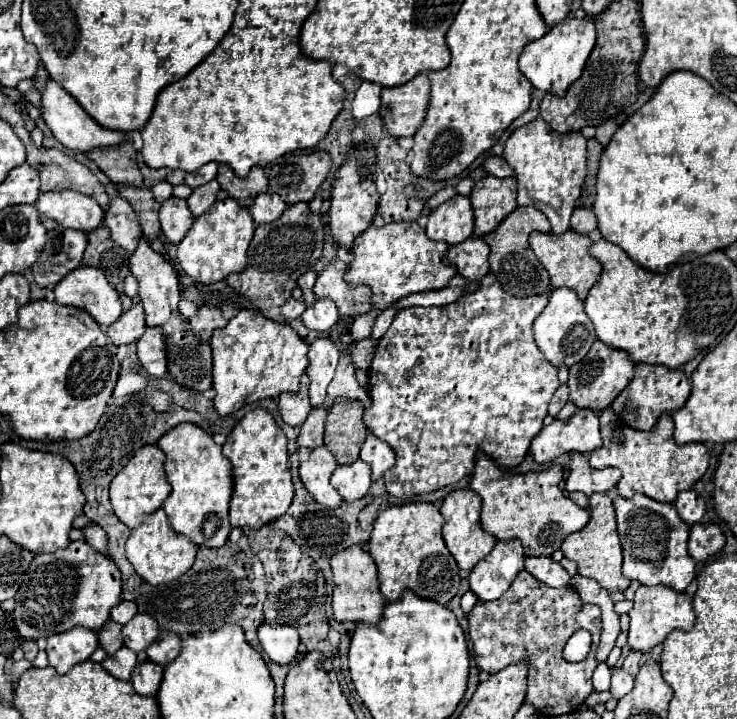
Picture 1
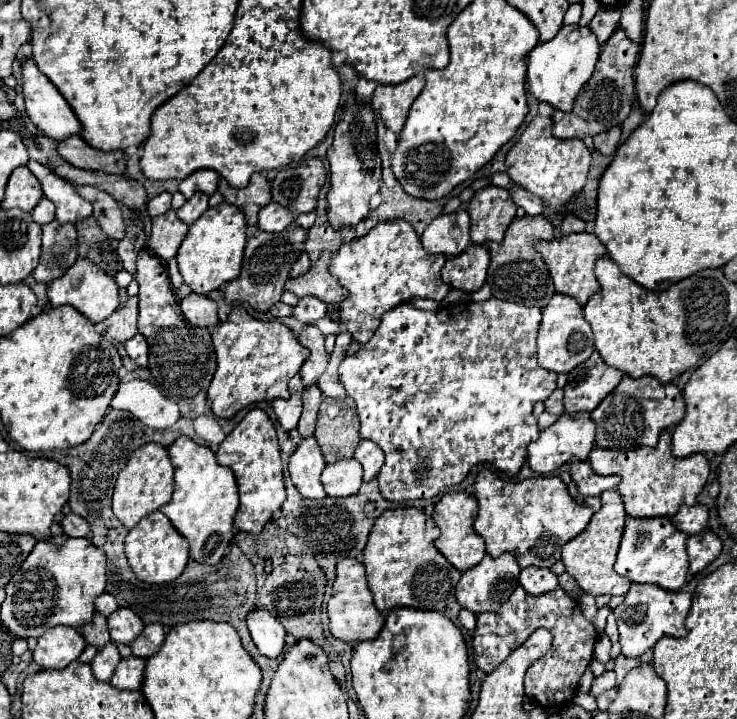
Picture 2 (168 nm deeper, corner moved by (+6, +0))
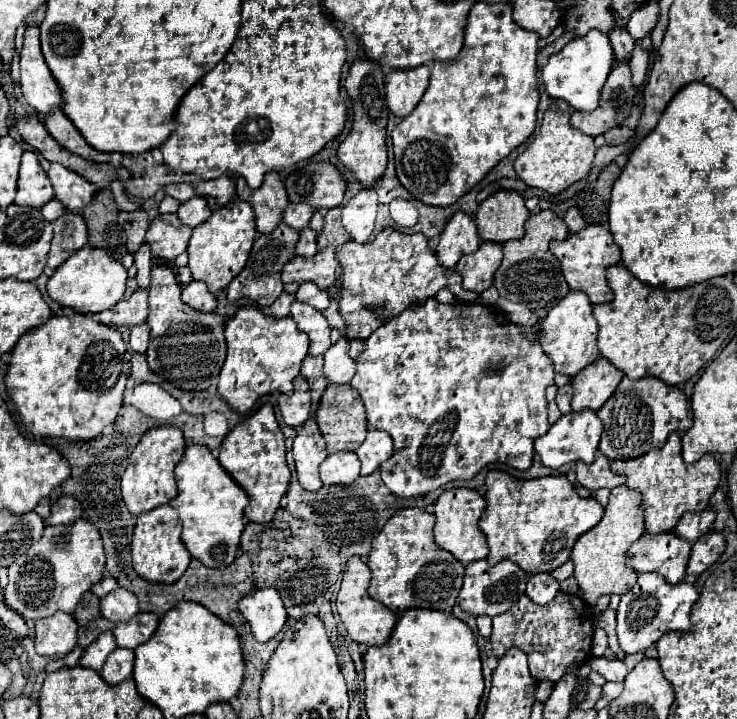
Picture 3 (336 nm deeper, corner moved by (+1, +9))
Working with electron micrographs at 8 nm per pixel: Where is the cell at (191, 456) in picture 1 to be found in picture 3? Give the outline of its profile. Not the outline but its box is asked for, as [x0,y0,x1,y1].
[170,446,248,568]

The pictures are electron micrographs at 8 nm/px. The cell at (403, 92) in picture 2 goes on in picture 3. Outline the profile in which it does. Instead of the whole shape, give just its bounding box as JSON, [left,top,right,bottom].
[386,64,430,118]

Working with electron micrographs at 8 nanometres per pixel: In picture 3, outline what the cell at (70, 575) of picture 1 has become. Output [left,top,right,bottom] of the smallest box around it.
[4,518,106,620]

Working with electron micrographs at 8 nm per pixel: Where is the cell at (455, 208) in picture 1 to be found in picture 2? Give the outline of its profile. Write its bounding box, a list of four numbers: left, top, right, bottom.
[421,209,469,257]

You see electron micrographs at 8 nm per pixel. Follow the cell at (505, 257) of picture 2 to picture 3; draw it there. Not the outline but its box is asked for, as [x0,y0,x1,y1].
[494,210,568,318]

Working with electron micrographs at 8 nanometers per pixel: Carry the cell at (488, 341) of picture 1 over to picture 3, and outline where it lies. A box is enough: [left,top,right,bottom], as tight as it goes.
[350,298,556,498]

